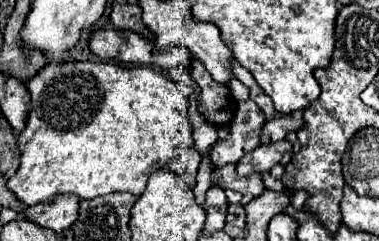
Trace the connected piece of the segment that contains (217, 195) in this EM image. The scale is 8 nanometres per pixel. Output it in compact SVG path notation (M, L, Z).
M212 185L208 191L206 191L206 201L204 201L204 207L222 207L226 205L226 195L224 195L224 189L218 187L218 185Z

